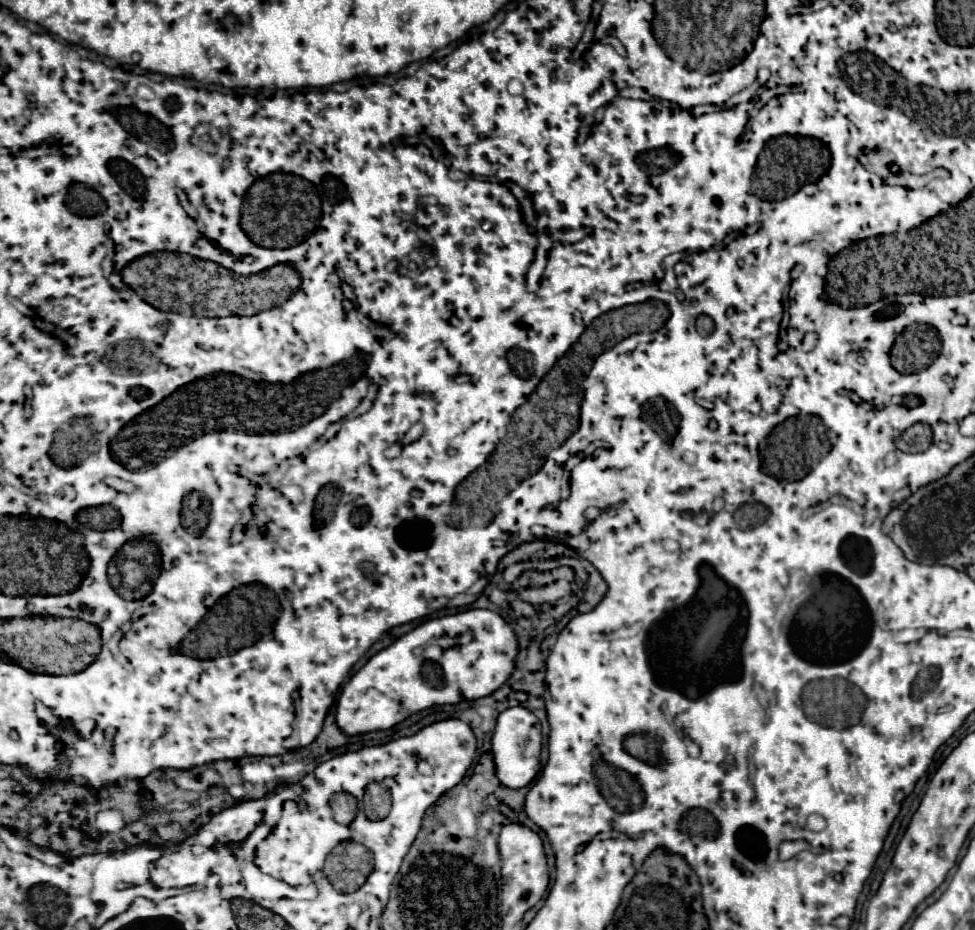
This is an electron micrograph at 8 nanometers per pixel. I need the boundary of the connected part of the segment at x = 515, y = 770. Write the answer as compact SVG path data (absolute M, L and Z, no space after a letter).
M523 706L507 708L505 712L499 714L495 734L491 740L491 750L493 750L493 760L495 760L495 774L503 786L517 790L523 788L534 781L540 773L542 766L539 764L541 756L541 724L533 712L529 712Z

